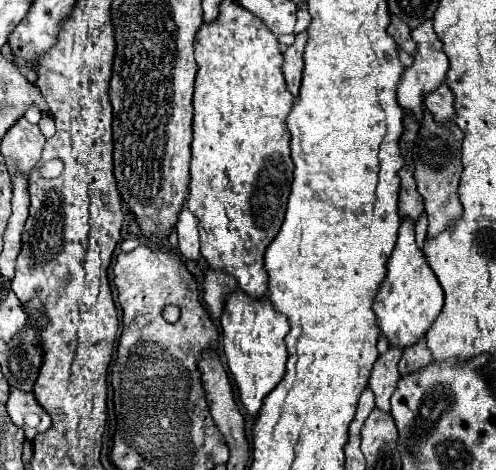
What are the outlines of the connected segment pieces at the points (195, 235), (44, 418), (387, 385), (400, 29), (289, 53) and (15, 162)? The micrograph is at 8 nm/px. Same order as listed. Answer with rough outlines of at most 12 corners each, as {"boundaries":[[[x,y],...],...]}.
{"boundaries":[[[183,206],[177,216],[179,250],[197,260],[197,216]],[[11,388],[7,414],[27,440],[49,428],[31,392]],[[389,348],[373,366],[369,390],[375,408],[389,412],[401,352]],[[391,16],[387,32],[397,46],[411,56],[417,44],[403,20]],[[307,32],[297,34],[285,50],[287,90],[297,96],[303,76]],[[20,118],[1,140],[10,177],[29,179],[45,136]]]}

